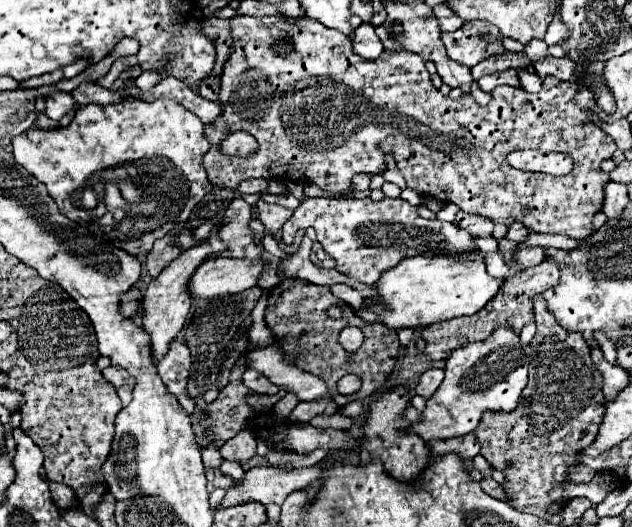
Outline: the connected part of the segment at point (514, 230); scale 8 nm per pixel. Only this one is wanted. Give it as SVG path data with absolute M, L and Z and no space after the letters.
M514 222L514 224L510 226L510 230L508 230L508 236L506 236L506 238L514 240L514 242L526 242L526 236L528 236L528 230L526 230L526 228L522 228L522 224L520 224L520 222Z

